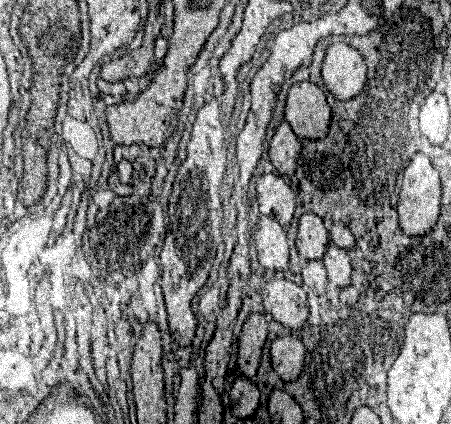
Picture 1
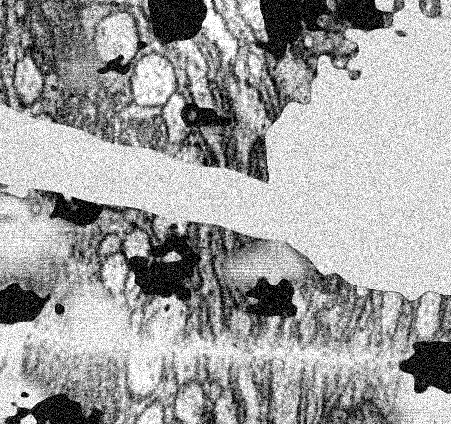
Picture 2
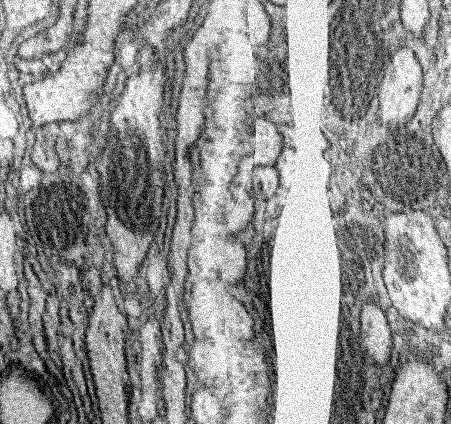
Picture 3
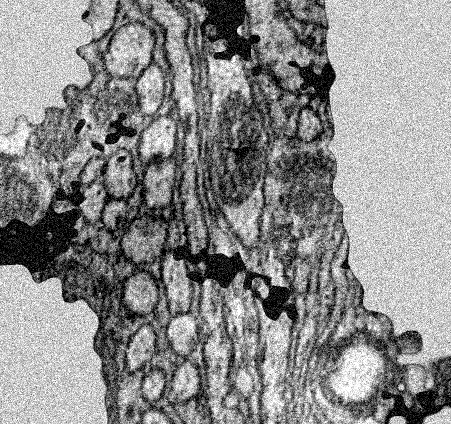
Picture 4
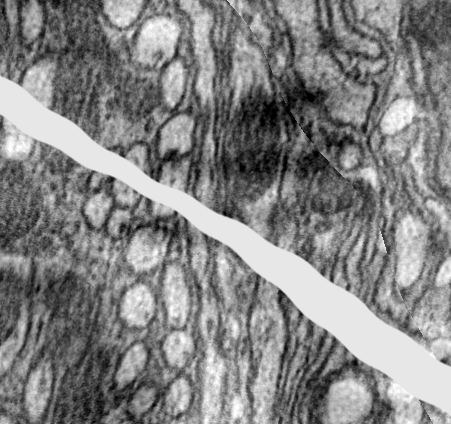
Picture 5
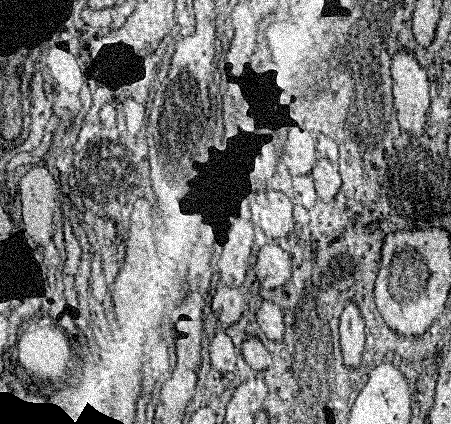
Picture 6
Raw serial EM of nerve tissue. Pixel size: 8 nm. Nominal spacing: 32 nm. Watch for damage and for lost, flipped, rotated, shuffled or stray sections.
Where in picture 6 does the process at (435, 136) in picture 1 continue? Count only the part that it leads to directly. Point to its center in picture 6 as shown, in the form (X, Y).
(427, 14)

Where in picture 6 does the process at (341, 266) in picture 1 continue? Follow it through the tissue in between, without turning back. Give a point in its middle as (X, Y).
(327, 176)

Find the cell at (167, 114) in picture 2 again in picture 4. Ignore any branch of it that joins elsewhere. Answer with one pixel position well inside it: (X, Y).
(149, 87)

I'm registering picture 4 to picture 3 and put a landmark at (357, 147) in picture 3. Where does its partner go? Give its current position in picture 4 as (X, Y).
(47, 183)

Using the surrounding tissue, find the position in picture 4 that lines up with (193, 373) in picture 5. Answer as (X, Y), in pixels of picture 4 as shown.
(200, 357)

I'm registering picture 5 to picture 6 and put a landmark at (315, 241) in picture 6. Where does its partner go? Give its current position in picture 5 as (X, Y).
(101, 272)

